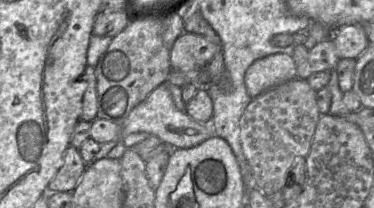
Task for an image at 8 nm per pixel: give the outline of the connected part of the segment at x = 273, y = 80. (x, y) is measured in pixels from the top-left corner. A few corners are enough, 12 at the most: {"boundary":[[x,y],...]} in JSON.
{"boundary":[[290,55],[255,60],[246,70],[248,95],[297,77]]}

